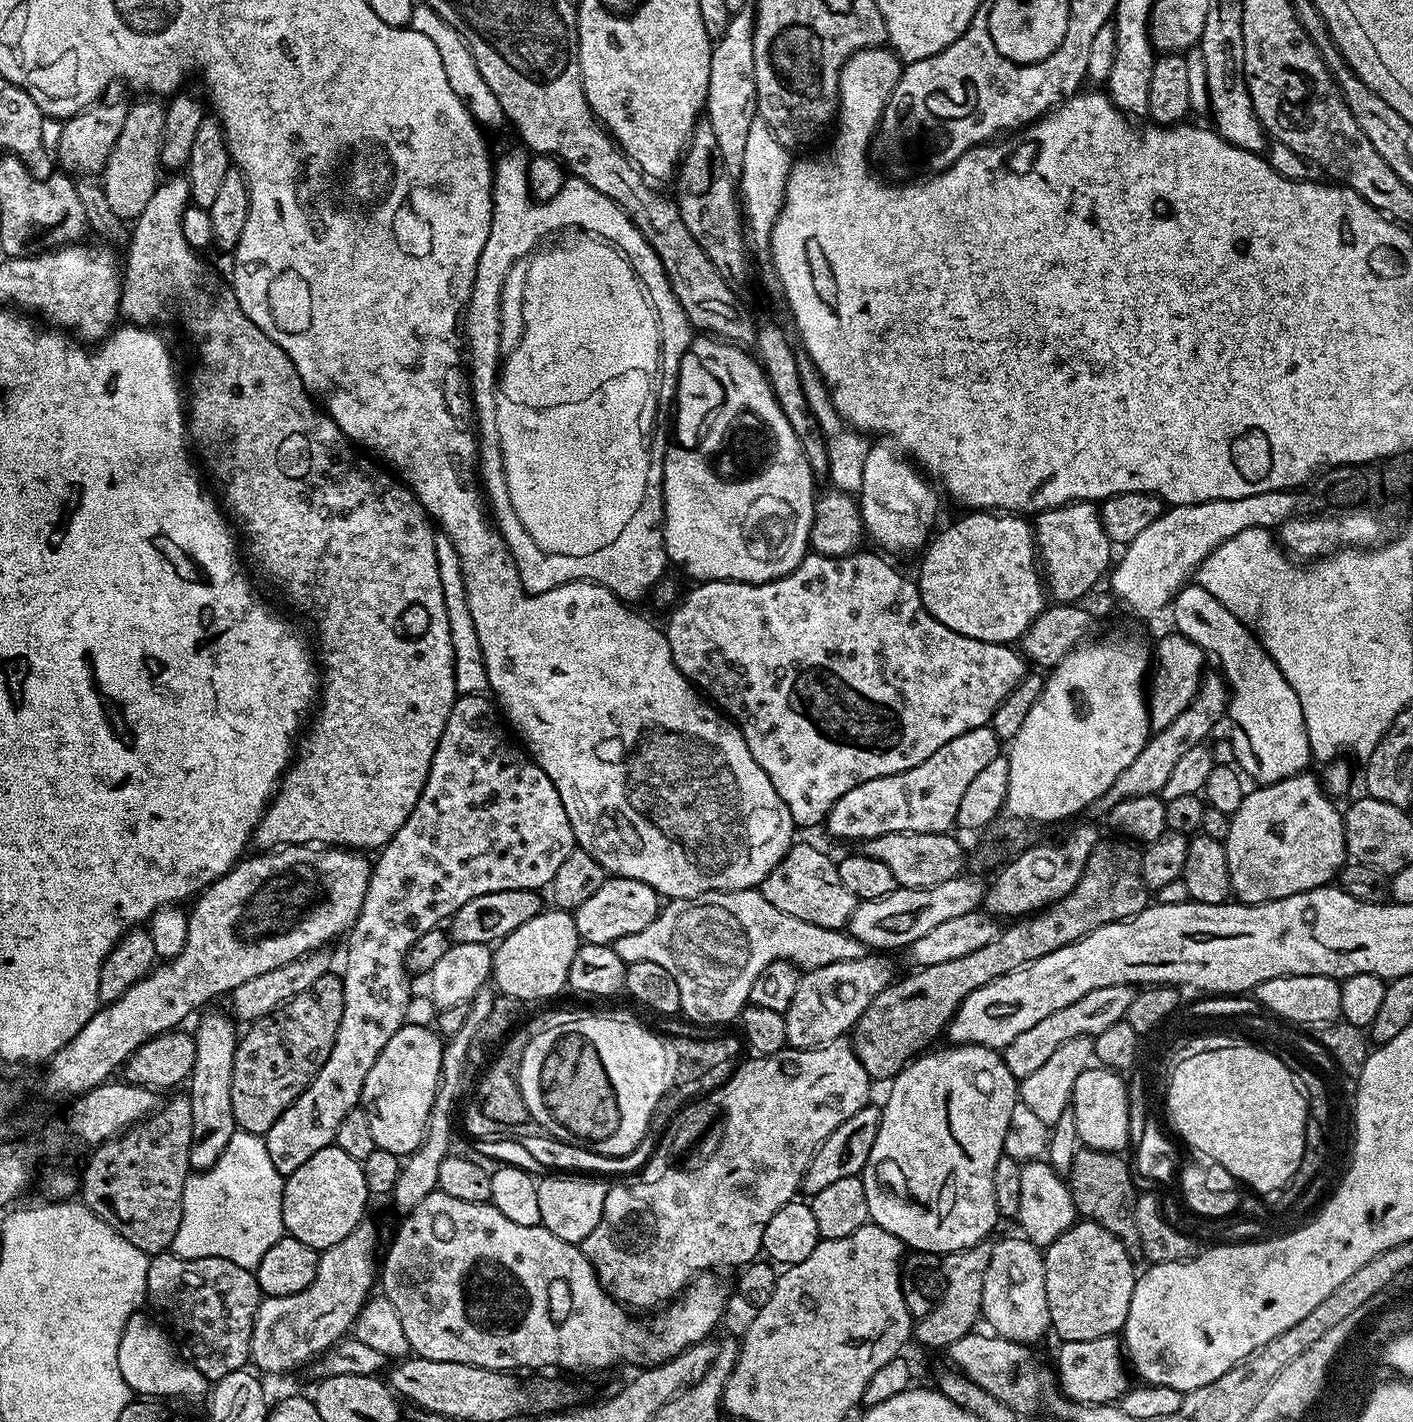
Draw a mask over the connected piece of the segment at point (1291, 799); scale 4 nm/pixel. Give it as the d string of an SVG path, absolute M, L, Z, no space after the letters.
M1297 774L1279 780L1273 784L1262 784L1253 787L1242 798L1242 806L1238 806L1236 813L1232 815L1230 822L1230 834L1226 834L1226 838L1222 841L1226 850L1226 866L1230 870L1230 886L1232 887L1232 896L1241 904L1265 904L1266 902L1274 902L1282 898L1290 898L1290 894L1302 894L1309 892L1315 888L1323 888L1331 885L1337 879L1338 873L1346 863L1346 849L1344 847L1344 817L1341 809L1335 808L1333 797L1322 787L1321 781L1316 780L1309 774Z

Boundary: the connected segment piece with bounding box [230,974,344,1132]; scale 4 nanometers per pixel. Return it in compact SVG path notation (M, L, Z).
M329 974L318 978L310 990L298 994L278 1010L266 1014L261 1020L251 1021L249 1028L252 1029L239 1037L232 1071L230 1102L234 1106L239 1131L256 1128L256 1080L276 1080L276 1112L281 1115L308 1089L326 1058L330 1058L330 1050L334 1050L343 1005L343 979Z

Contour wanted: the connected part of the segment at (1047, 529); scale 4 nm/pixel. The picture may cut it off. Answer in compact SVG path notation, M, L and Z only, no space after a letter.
M1073 502L1061 504L1059 508L1047 508L1035 517L1034 535L1038 564L1047 591L1053 601L1061 604L1083 601L1083 596L1103 576L1105 579L1113 563L1114 545L1102 526L1100 510L1095 503Z

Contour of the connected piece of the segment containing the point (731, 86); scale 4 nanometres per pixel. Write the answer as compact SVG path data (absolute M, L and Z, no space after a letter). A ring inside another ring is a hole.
M745 6L742 10L731 13L728 17L726 30L713 43L712 57L710 58L710 86L708 87L706 118L710 122L710 130L714 130L714 139L718 141L718 150L722 153L722 162L734 178L739 178L743 172L750 126L758 116L756 110L756 83L754 82L755 25L756 13L751 7Z

